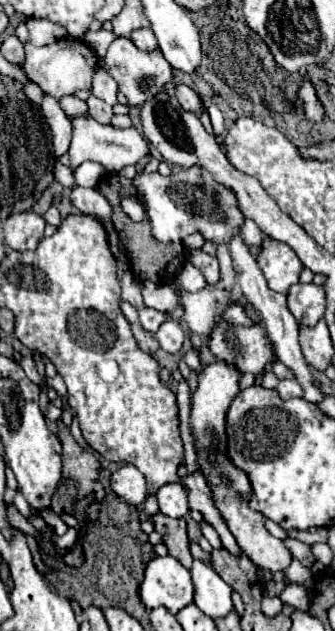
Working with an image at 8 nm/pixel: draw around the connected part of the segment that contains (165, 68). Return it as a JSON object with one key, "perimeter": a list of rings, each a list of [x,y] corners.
{"perimeter":[[[116,38],[102,60],[104,60],[106,72],[118,82],[118,90],[128,98],[128,106],[140,108],[144,102],[148,102],[158,92],[162,92],[166,84],[174,82],[174,68],[162,56],[160,50],[154,50],[154,52],[140,50],[126,38]]]}

